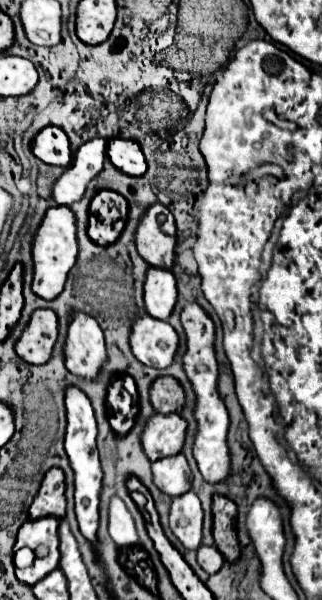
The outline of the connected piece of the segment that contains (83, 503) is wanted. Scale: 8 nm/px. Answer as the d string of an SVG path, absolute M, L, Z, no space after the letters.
M76 386L66 388L66 434L64 450L74 470L74 502L76 502L76 520L80 532L96 546L96 528L98 528L98 506L100 506L100 488L102 488L102 468L96 450L96 418L88 396Z

